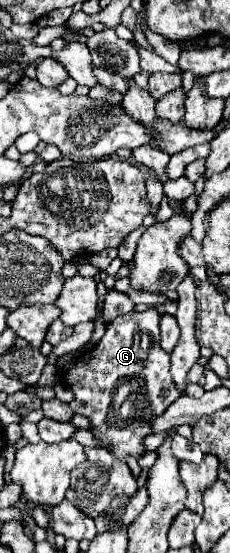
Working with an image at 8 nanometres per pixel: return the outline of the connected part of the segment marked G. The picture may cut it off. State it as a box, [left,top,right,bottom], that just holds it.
[65,309,179,457]

